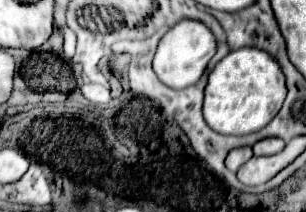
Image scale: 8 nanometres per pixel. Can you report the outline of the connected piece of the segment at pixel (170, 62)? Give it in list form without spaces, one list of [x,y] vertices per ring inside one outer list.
[[[181,20],[159,40],[153,70],[159,76],[159,80],[169,88],[187,88],[201,78],[213,54],[215,54],[215,36],[211,34],[211,30],[199,20]]]

